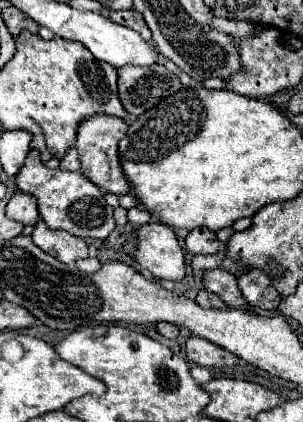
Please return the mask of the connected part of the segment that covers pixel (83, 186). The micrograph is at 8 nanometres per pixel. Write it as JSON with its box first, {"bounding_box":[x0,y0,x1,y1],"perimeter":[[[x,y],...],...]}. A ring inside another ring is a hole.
{"bounding_box":[16,149,114,239],"perimeter":[[[36,149],[28,153],[24,167],[16,175],[16,181],[20,191],[30,193],[38,199],[40,217],[50,229],[62,229],[82,239],[106,239],[114,231],[112,207],[104,201],[102,191],[82,173],[44,167]]]}

